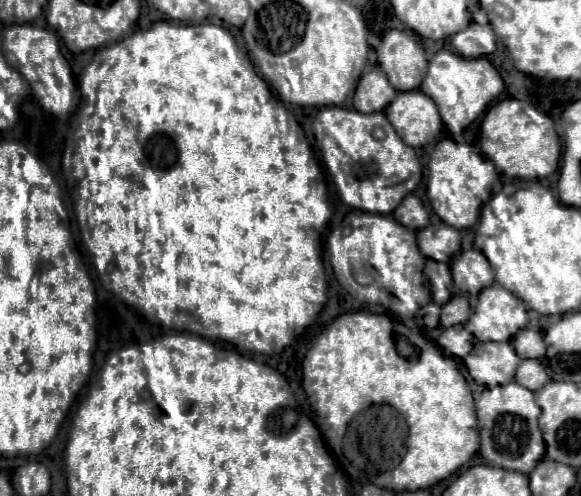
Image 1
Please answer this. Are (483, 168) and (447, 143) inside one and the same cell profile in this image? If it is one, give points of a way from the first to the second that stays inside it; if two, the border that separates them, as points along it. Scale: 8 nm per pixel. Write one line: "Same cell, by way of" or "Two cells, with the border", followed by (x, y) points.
Same cell, by way of (480, 170), (459, 156)

